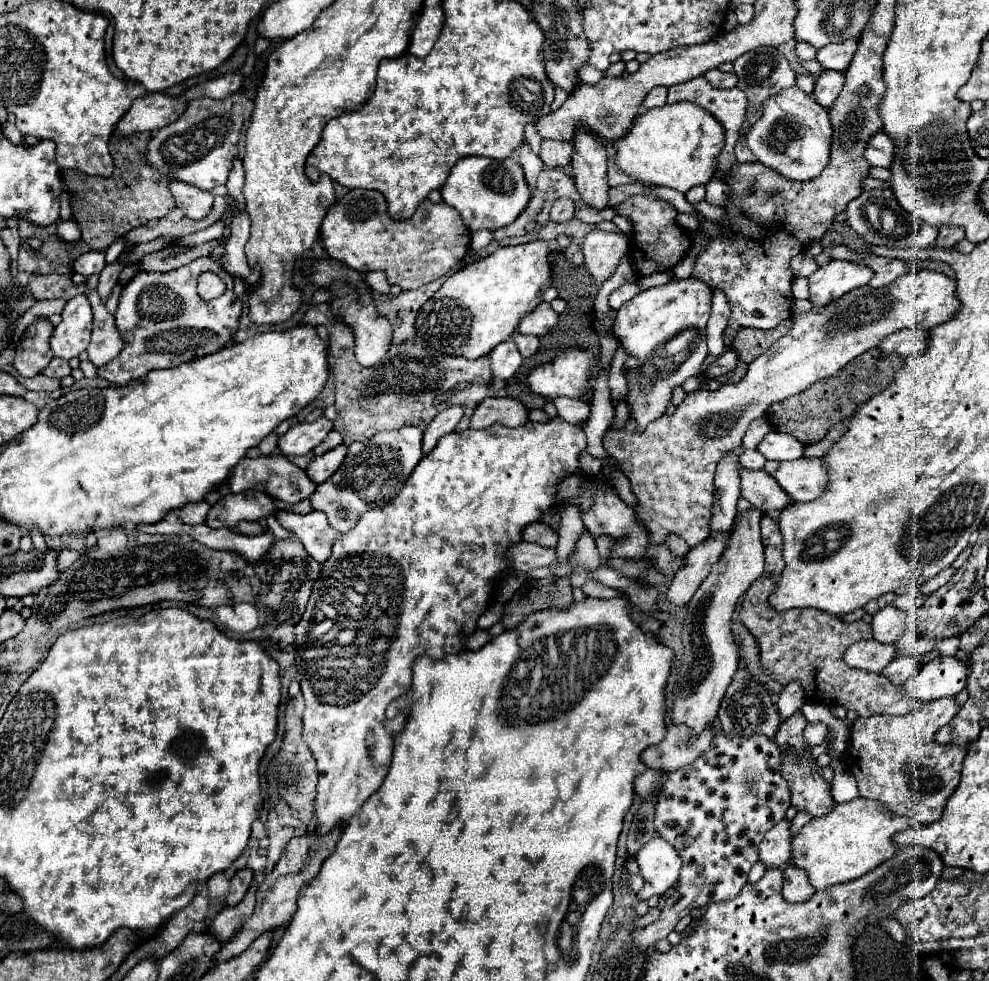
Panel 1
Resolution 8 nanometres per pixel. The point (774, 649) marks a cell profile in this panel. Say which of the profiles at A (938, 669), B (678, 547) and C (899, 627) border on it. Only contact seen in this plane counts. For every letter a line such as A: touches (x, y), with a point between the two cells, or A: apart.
A: touches (907, 697)
B: apart
C: touches (872, 630)

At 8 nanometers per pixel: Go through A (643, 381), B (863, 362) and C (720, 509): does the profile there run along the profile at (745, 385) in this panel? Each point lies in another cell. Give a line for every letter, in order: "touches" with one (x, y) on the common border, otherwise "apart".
A: touches (647, 424)
B: touches (810, 385)
C: touches (714, 488)

